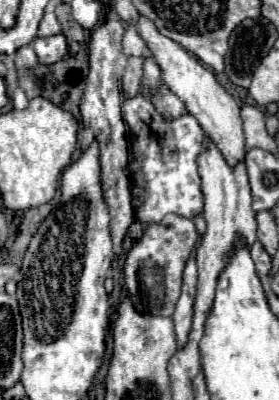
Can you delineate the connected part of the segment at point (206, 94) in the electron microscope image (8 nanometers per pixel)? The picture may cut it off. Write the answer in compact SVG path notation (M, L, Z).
M138 16L136 20L136 30L140 34L140 38L148 44L164 82L168 84L168 88L172 90L172 94L176 94L188 114L192 114L198 124L202 126L202 130L206 130L206 134L210 136L210 140L216 144L216 148L222 152L224 160L230 166L236 166L240 162L244 162L246 158L246 146L244 146L244 132L242 132L242 118L240 118L240 104L234 100L234 96L230 92L226 92L226 88L216 80L214 72L208 70L206 66L202 66L188 50L184 50L178 42L170 40L168 36L160 34L156 24L144 16Z

